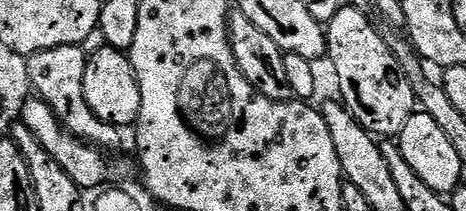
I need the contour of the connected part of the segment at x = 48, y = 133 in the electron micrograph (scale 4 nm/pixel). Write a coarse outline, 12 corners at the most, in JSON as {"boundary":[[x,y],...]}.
{"boundary":[[42,98],[20,121],[82,192],[125,184],[134,163],[66,130]]}

